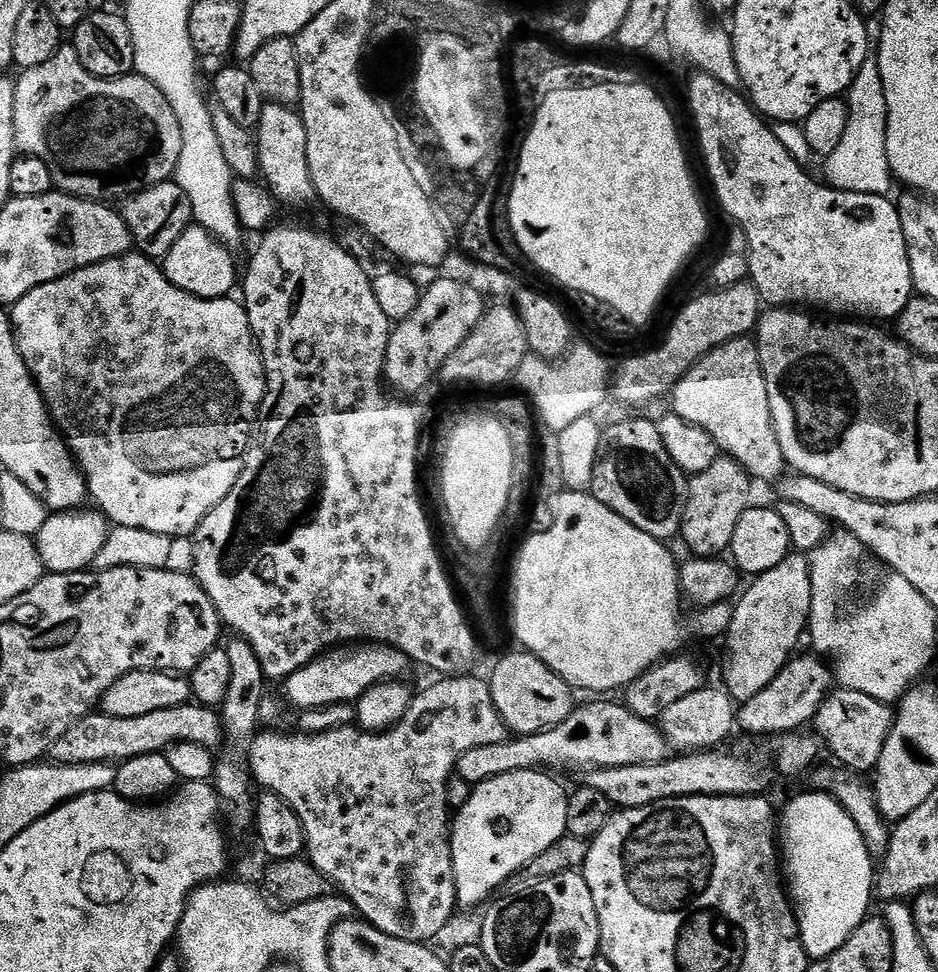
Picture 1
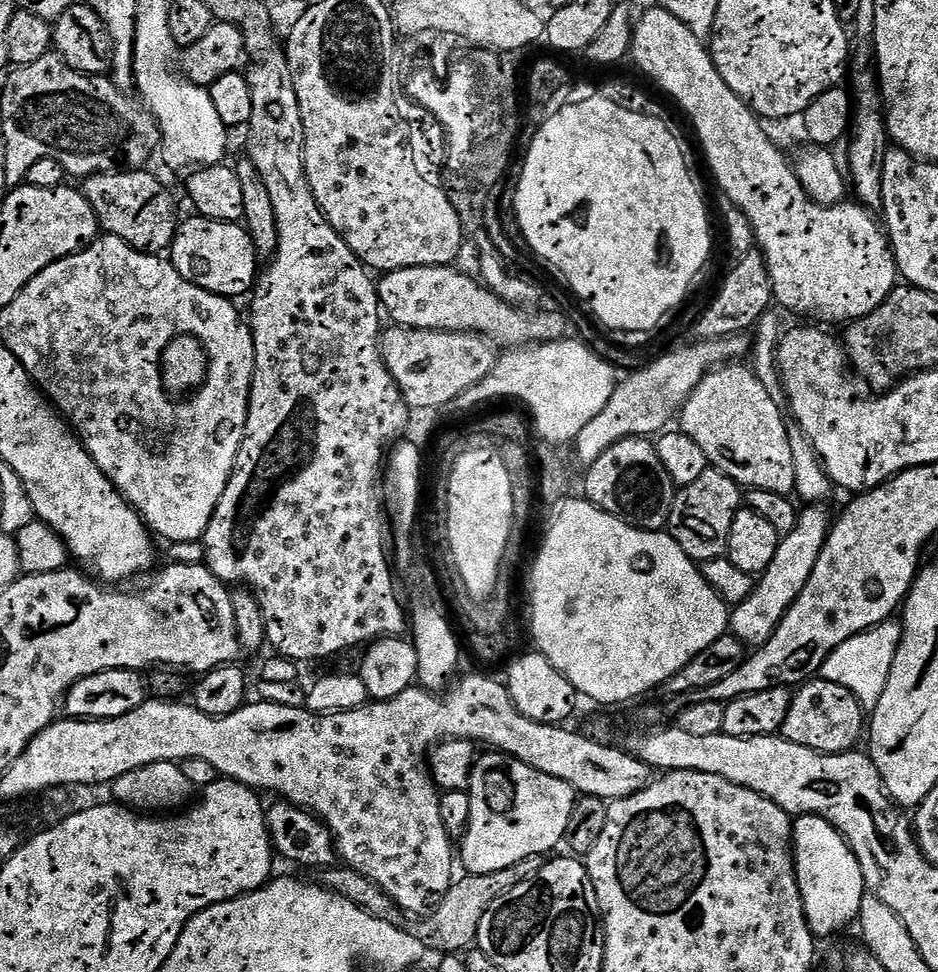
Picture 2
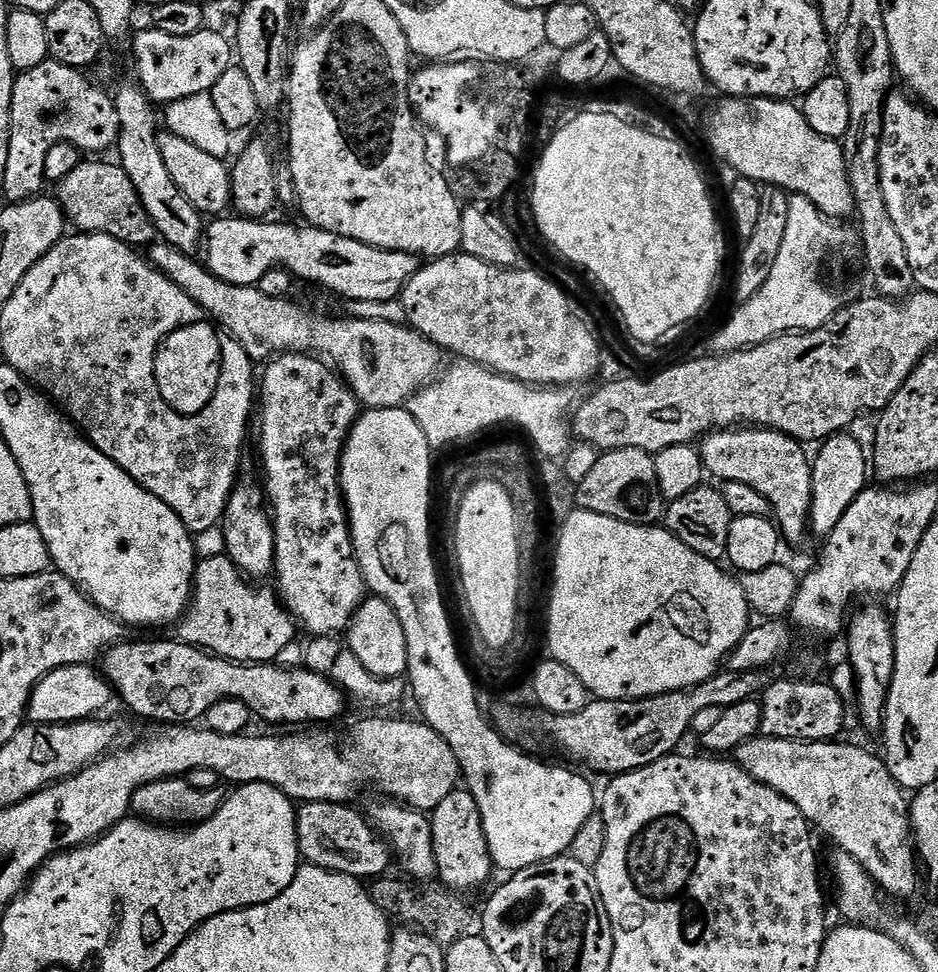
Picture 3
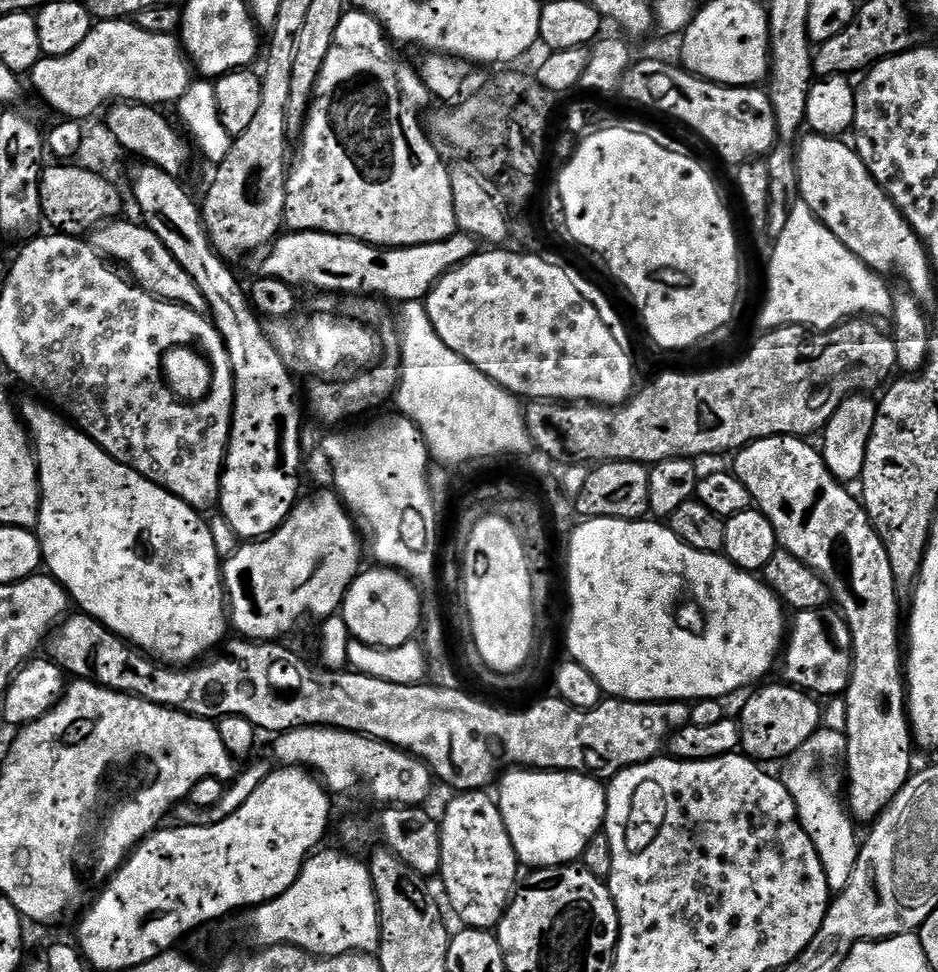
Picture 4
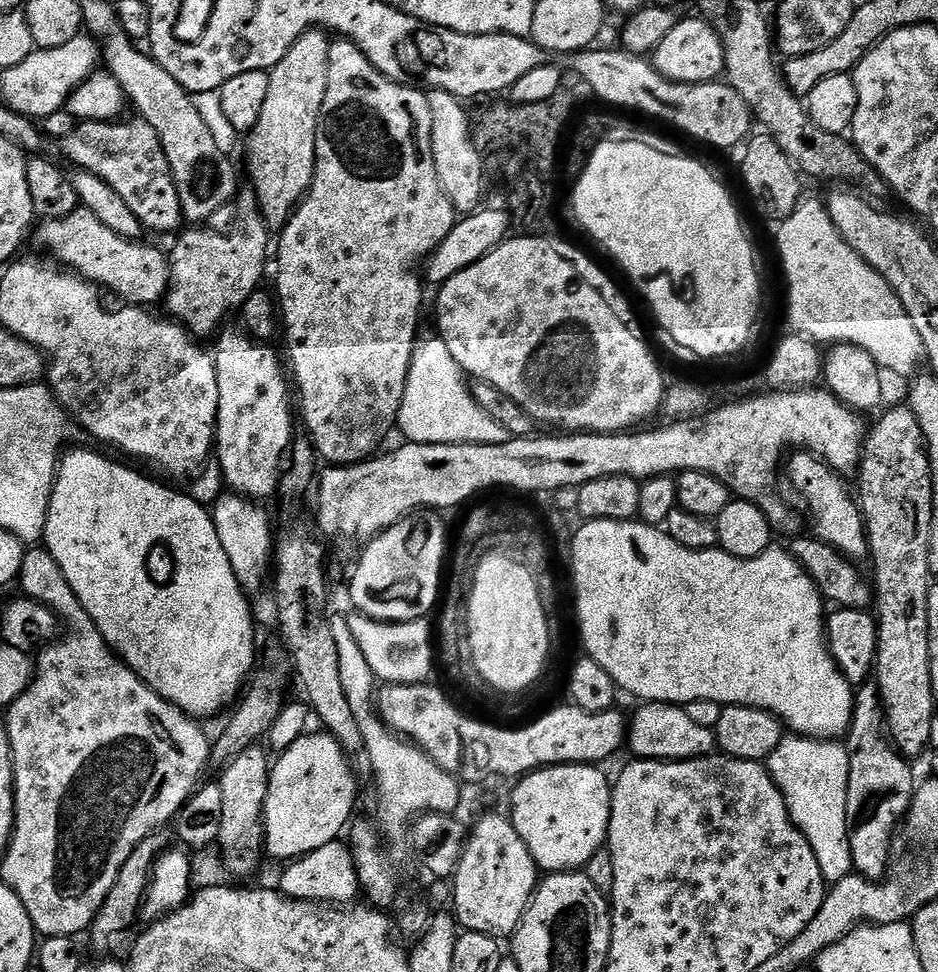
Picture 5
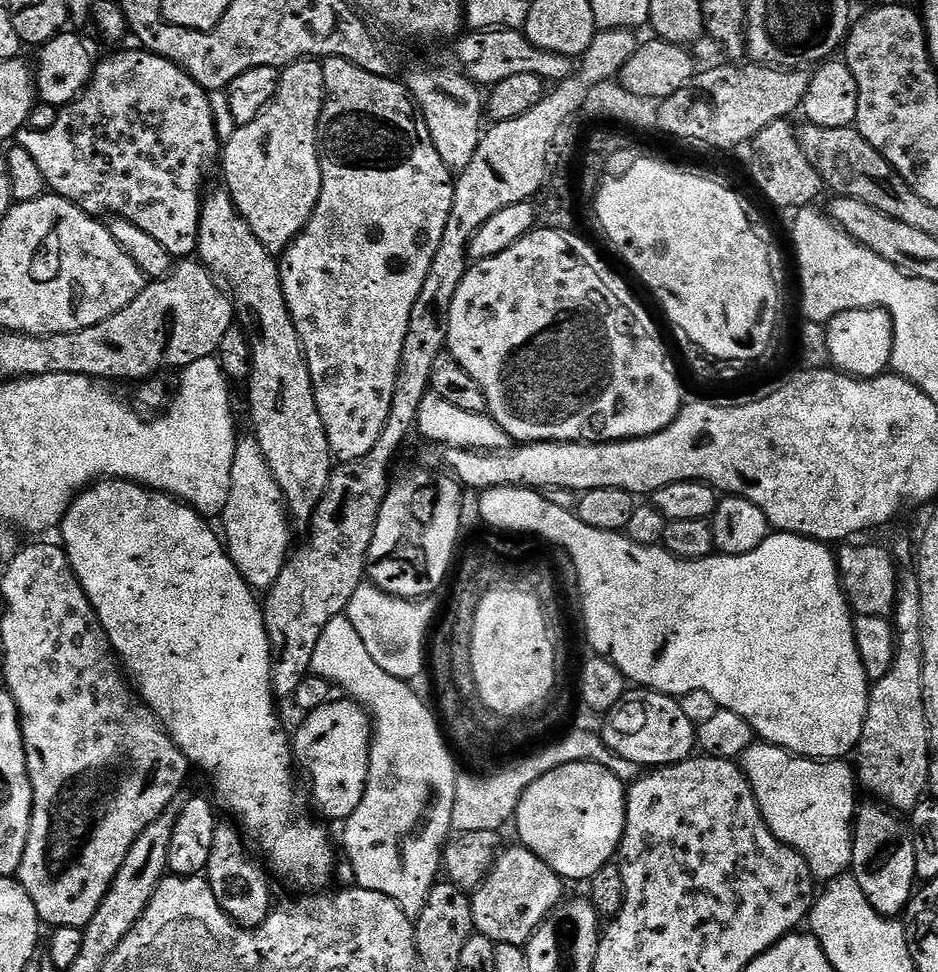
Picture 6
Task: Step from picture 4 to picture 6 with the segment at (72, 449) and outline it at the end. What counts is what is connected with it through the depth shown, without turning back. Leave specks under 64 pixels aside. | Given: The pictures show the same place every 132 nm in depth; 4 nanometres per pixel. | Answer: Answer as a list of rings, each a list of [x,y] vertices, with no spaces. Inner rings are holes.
[[[109,478],[106,480],[99,481],[87,488],[72,501],[72,504],[68,508],[68,512],[64,516],[64,521],[61,522],[58,535],[61,536],[64,541],[62,541],[62,547],[64,553],[68,556],[68,561],[70,566],[74,570],[74,574],[78,578],[78,582],[82,586],[82,590],[86,594],[86,598],[90,598],[92,603],[92,608],[96,612],[96,617],[98,622],[102,622],[102,630],[106,630],[108,635],[108,641],[112,644],[112,651],[116,653],[119,663],[122,665],[123,671],[126,673],[127,679],[130,681],[131,687],[135,689],[138,693],[141,700],[147,704],[148,708],[152,713],[160,719],[161,724],[163,724],[164,729],[168,731],[168,737],[172,739],[178,746],[178,750],[182,750],[182,754],[186,757],[189,762],[189,765],[193,769],[201,768],[202,771],[208,775],[208,780],[212,783],[212,792],[211,795],[214,797],[215,803],[219,805],[221,809],[225,808],[226,811],[232,812],[231,819],[235,821],[237,825],[242,829],[243,835],[247,837],[249,841],[256,840],[258,847],[264,851],[263,859],[265,861],[272,860],[272,866],[270,864],[271,871],[277,872],[280,876],[288,876],[288,880],[296,888],[308,888],[312,887],[312,890],[320,890],[324,883],[332,876],[332,867],[335,866],[336,860],[332,857],[332,840],[328,837],[328,832],[323,828],[325,825],[323,823],[315,824],[312,820],[307,820],[306,817],[300,816],[300,812],[296,809],[296,776],[292,773],[292,768],[294,769],[294,748],[290,743],[290,736],[283,732],[280,729],[280,716],[276,713],[276,707],[278,707],[278,701],[272,691],[272,679],[270,678],[270,642],[268,641],[268,635],[266,634],[266,626],[264,625],[264,613],[262,611],[261,601],[258,599],[257,593],[253,589],[248,587],[248,583],[242,578],[242,574],[234,566],[234,562],[228,557],[227,547],[222,543],[221,537],[218,535],[217,529],[216,532],[211,528],[209,521],[205,517],[200,516],[196,513],[193,508],[188,507],[186,504],[180,503],[178,500],[172,499],[170,496],[164,495],[163,492],[154,492],[150,488],[145,488],[141,485],[134,484],[130,480],[118,480],[115,478]]]

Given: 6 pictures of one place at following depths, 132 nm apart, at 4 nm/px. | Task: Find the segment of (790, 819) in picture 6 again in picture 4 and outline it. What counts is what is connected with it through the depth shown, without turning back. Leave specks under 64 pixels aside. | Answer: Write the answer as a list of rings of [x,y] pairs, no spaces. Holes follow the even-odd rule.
[[[821,726],[793,756],[787,757],[783,765],[784,772],[782,771],[786,790],[790,790],[790,798],[794,798],[796,803],[800,824],[806,830],[806,834],[810,834],[810,842],[814,842],[814,850],[818,850],[822,870],[826,870],[828,890],[832,894],[840,892],[846,886],[846,882],[850,882],[850,874],[854,874],[854,862],[858,858],[861,846],[858,836],[856,840],[857,825],[842,799],[841,785],[839,788],[835,778],[824,776],[823,772],[823,768],[831,760],[841,759],[843,751],[843,731],[839,727]]]

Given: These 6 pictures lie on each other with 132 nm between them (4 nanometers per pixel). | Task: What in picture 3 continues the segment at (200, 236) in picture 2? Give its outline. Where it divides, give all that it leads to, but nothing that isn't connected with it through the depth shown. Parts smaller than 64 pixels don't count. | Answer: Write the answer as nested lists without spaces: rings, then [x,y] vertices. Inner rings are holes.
[[[216,218],[207,225],[202,241],[202,260],[208,271],[222,278],[222,282],[238,286],[255,286],[262,274],[266,274],[271,268],[286,268],[297,281],[321,284],[326,291],[333,292],[336,296],[345,296],[345,301],[361,300],[390,304],[403,293],[410,278],[414,278],[414,274],[422,266],[421,257],[412,256],[408,252],[375,248],[354,238],[323,232],[321,228],[303,226],[304,228],[296,229],[292,224],[264,224],[268,222],[261,222],[256,218],[224,219],[228,218]]]

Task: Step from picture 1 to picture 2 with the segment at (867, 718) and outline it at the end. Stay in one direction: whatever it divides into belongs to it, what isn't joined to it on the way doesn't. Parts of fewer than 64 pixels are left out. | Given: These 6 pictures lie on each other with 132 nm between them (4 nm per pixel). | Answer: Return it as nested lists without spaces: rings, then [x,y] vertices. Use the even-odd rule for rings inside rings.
[[[813,678],[795,689],[782,729],[785,740],[819,752],[851,752],[866,732],[866,709],[850,690]]]

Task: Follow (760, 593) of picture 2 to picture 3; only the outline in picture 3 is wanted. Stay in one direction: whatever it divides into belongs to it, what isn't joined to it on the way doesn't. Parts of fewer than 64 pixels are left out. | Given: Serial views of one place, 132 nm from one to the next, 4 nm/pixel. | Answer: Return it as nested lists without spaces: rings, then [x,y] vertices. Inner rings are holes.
[[[848,432],[836,433],[819,445],[819,452],[812,460],[811,510],[809,529],[815,536],[826,538],[838,524],[850,503],[867,487],[870,464],[866,450]]]

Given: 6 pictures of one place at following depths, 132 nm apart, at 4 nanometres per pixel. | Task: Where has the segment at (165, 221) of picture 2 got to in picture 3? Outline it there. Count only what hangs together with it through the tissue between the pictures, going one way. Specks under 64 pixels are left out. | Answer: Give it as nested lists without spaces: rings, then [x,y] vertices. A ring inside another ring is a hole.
[[[85,159],[74,166],[71,174],[59,180],[57,188],[60,189],[54,192],[54,196],[60,201],[65,221],[71,227],[73,224],[76,227],[73,229],[80,234],[97,232],[129,246],[151,245],[157,239],[156,227],[142,206],[142,198],[138,198],[138,190],[134,190],[134,182],[130,182],[126,170],[119,163],[103,164],[100,160],[103,159]]]

